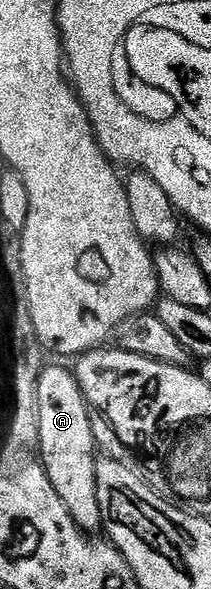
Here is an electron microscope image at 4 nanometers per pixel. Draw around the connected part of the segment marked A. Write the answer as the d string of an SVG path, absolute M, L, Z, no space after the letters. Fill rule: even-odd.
M46 366L38 377L37 399L39 462L77 526L86 533L100 532L103 524L95 489L95 465L99 448L91 425L89 406L79 389L76 374L70 368L68 371L65 367Z

